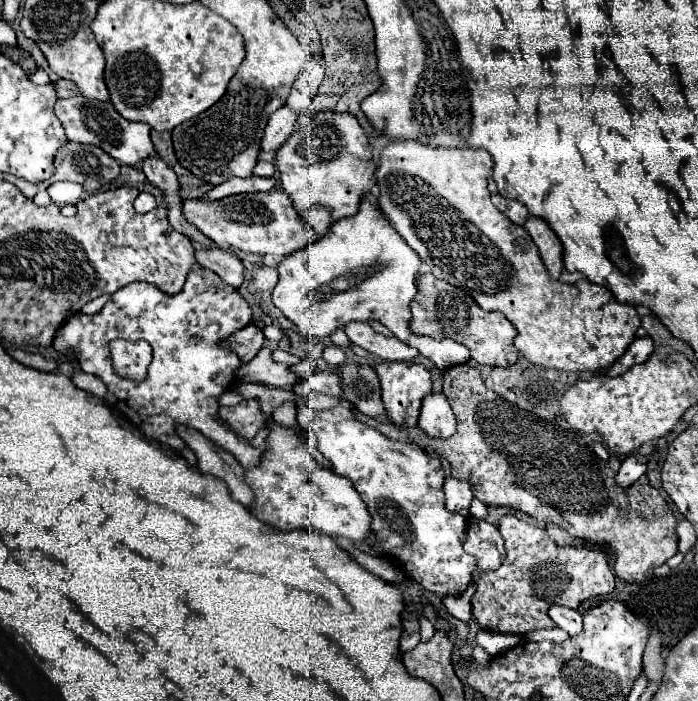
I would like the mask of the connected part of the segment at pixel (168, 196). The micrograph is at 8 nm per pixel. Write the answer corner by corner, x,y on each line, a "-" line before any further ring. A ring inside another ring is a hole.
160,156
148,158
148,160
144,162
142,170
144,170
148,182
150,182
152,186
156,186
156,188
162,192
162,198
164,198
166,210
168,210
168,222
170,222
176,230
180,230
184,236
188,236
192,242
198,242
198,244
202,244
204,248
210,248
210,246
214,248
214,244
212,244
202,232
198,232
192,224
188,224
186,218
182,216
182,200
180,200
180,196
178,196
178,186
180,186
180,184
178,184
178,178
176,178
174,170
170,170
170,168
160,160

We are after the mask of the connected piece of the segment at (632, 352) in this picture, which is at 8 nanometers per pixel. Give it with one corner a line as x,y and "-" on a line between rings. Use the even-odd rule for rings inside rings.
646,336
646,338
636,338
636,340
628,346
628,350
624,352
624,356
612,366
612,370
608,370
608,372
602,373
601,375
608,374
608,376
618,376
618,374
622,374
624,370
632,368
634,364
644,362
644,360
652,354
652,350
654,350
654,344
652,344
652,338
650,338
650,336

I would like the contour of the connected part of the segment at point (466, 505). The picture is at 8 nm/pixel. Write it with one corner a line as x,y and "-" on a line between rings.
446,478
444,494
446,494
446,508
448,510
462,514
462,516
470,514
470,504
472,504
474,496
472,496
472,488
466,480

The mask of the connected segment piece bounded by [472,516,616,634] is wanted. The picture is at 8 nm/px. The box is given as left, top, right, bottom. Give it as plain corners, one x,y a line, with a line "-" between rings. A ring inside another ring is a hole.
504,516
498,530
506,544
506,558
498,570
478,578
478,590
472,596
474,620
484,630
526,634
538,628
554,628
556,624
548,616
552,604
578,608
582,600
606,596
614,590
616,578
600,548
556,546
544,528
516,516

